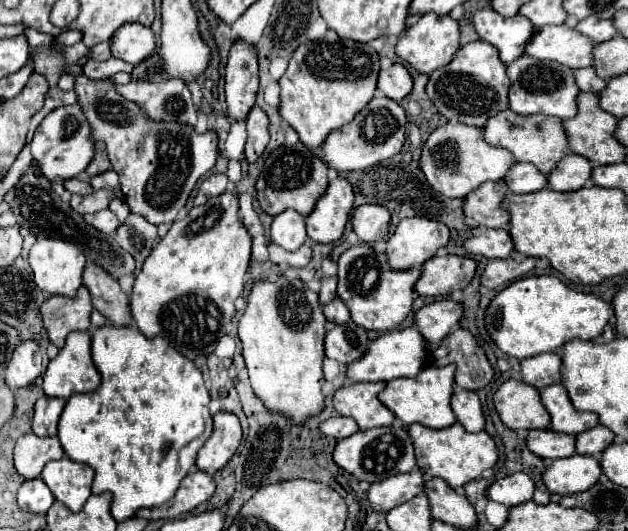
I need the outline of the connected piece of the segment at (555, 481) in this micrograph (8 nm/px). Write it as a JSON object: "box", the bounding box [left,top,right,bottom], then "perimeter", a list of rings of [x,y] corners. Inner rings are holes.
{"box":[542,455,602,495],"perimeter":[[[572,455],[556,459],[550,469],[544,471],[542,481],[550,493],[574,495],[592,489],[602,475],[598,459],[590,455]]]}

